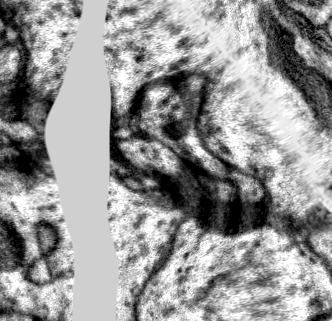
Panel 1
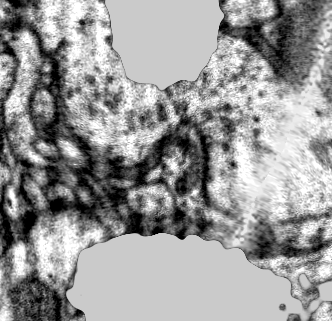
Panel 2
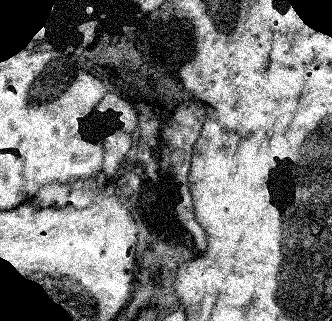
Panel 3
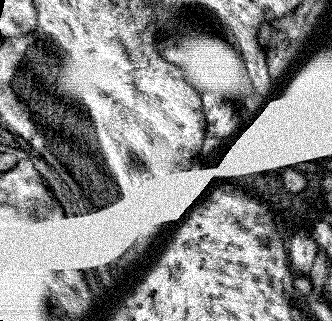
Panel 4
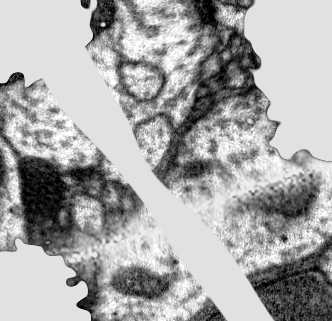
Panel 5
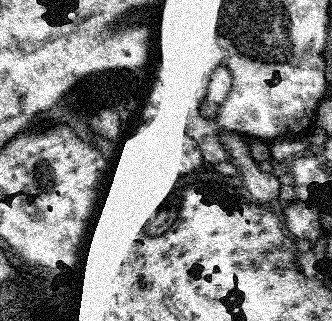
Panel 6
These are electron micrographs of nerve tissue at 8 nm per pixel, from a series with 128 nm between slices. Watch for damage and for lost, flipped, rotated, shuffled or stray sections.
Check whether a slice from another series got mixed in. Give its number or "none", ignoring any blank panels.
none

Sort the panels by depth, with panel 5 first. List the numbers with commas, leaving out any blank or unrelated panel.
5, 6, 2, 1, 4, 3

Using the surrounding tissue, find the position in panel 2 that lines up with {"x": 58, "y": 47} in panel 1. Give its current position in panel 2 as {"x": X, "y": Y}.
{"x": 91, "y": 101}

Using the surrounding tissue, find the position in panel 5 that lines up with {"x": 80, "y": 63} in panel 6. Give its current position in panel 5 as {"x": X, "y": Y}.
{"x": 12, "y": 195}

